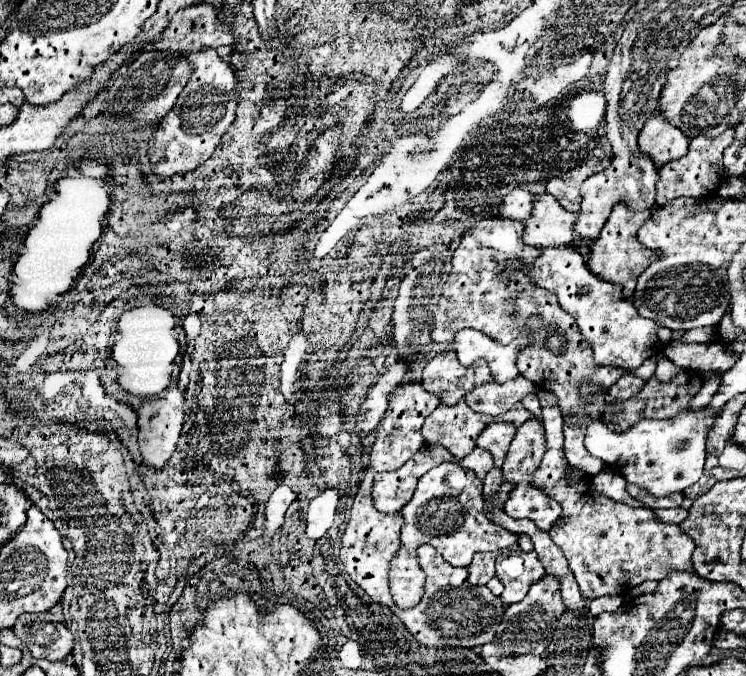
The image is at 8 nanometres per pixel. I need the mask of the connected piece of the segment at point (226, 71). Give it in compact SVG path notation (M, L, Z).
M200 49L196 53L184 53L194 65L194 73L180 93L172 111L160 121L154 139L150 141L148 155L152 171L156 175L176 175L196 169L200 163L212 157L222 135L234 121L238 81L232 67L222 61L216 49Z

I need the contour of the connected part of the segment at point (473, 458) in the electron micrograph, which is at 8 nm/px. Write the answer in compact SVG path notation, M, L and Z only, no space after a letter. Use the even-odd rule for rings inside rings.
M478 447L478 449L474 449L474 451L468 455L468 469L474 469L480 479L484 479L486 473L488 473L492 467L494 467L494 459L492 459L492 455L490 455L488 451L484 451L484 449Z

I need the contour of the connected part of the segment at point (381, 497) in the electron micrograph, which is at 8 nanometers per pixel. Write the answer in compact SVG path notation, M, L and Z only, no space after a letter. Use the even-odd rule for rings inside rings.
M422 445L420 451L416 451L416 455L412 455L400 469L396 471L390 471L390 473L378 473L376 479L374 479L374 507L382 513L394 513L394 511L400 511L412 497L414 489L416 489L416 483L418 479L430 471L432 467L444 463L444 461L456 461L454 455L450 455L448 449L444 449L442 445Z

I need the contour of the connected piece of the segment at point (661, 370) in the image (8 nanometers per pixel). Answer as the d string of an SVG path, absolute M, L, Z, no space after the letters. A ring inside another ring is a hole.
M660 357L658 359L658 369L656 369L656 377L660 381L670 381L672 377L676 377L680 373L680 367L676 367L670 359L666 357Z

